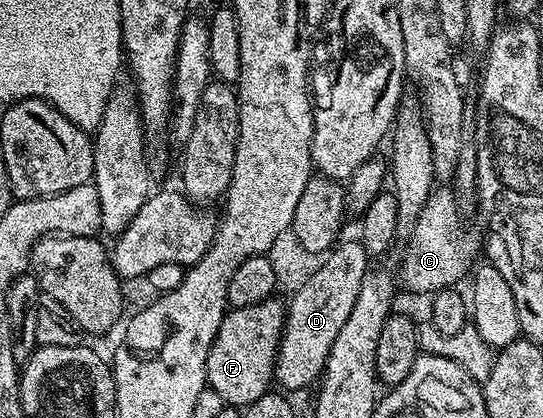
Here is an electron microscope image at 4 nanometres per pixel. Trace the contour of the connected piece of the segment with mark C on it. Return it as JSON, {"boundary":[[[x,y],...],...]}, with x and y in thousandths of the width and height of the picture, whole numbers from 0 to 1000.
{"boundary":[[[799,455],[786,490],[779,490],[779,510],[772,510],[772,529],[764,529],[764,548],[744,584],[746,612],[738,620],[735,667],[746,675],[753,696],[803,701],[832,689],[856,656],[862,660],[880,627],[878,581],[869,557],[856,545],[858,526],[843,469],[832,455],[827,457]]]}

